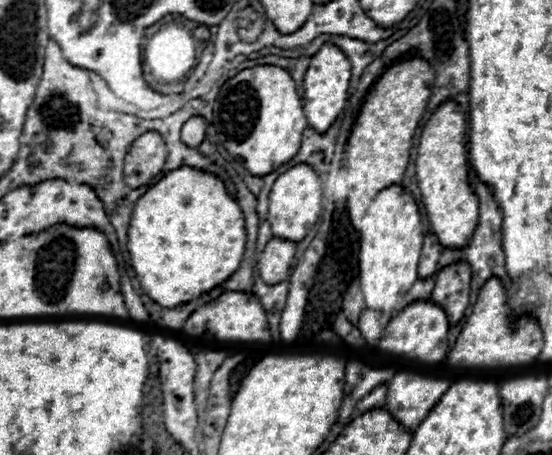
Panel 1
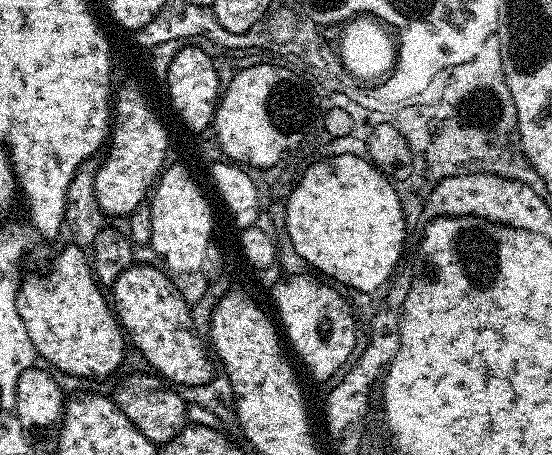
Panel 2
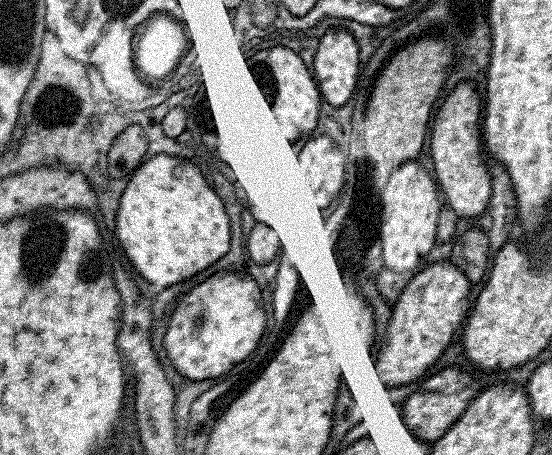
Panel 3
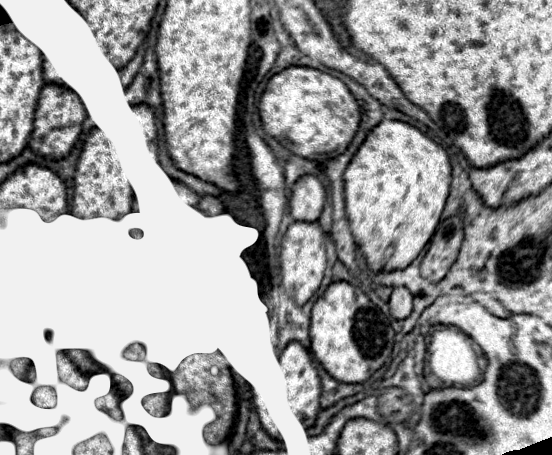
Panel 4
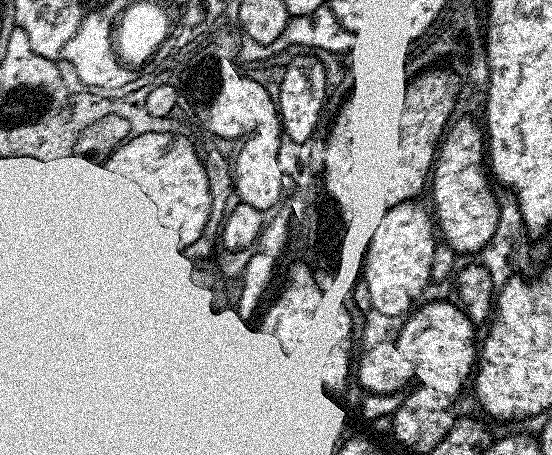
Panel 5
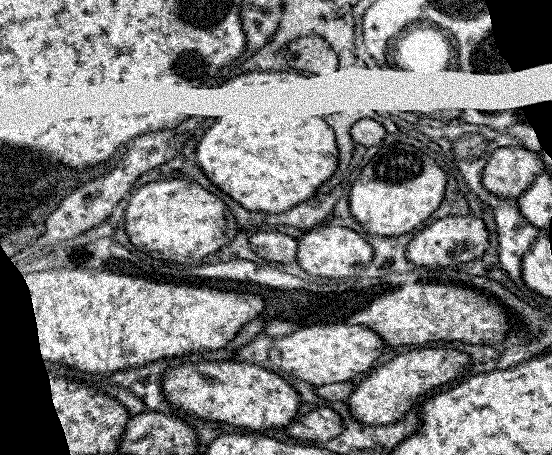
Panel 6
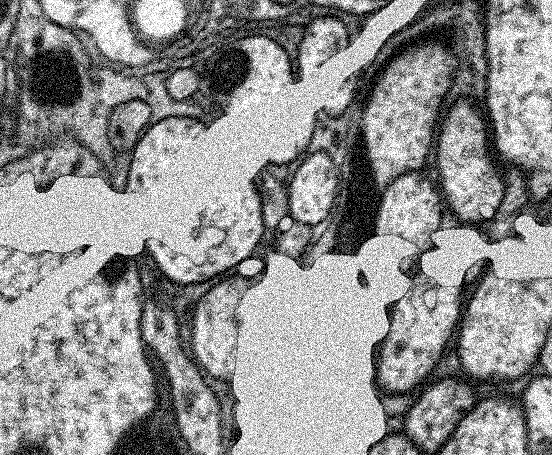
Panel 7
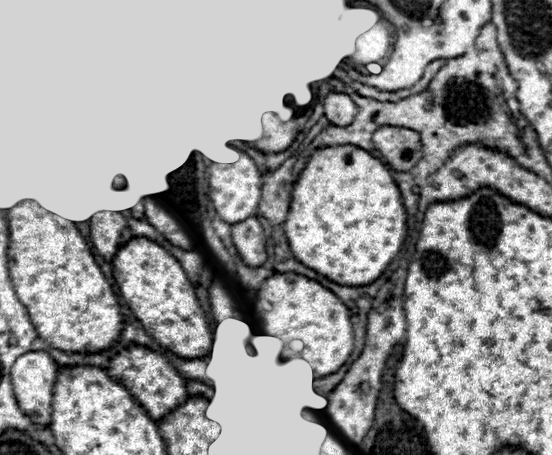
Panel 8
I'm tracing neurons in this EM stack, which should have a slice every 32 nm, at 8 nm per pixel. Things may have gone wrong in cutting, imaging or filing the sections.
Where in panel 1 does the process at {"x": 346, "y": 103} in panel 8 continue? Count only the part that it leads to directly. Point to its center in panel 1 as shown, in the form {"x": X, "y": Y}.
{"x": 192, "y": 134}

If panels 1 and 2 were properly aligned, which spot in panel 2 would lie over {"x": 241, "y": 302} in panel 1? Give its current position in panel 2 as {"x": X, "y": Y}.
{"x": 294, "y": 286}

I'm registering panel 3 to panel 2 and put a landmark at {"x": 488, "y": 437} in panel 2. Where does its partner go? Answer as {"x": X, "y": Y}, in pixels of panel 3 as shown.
{"x": 27, "y": 440}

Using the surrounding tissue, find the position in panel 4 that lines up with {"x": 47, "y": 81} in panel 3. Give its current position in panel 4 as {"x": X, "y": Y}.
{"x": 541, "y": 282}

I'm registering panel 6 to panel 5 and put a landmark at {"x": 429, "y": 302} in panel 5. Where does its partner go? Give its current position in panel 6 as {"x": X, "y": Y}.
{"x": 291, "y": 388}

